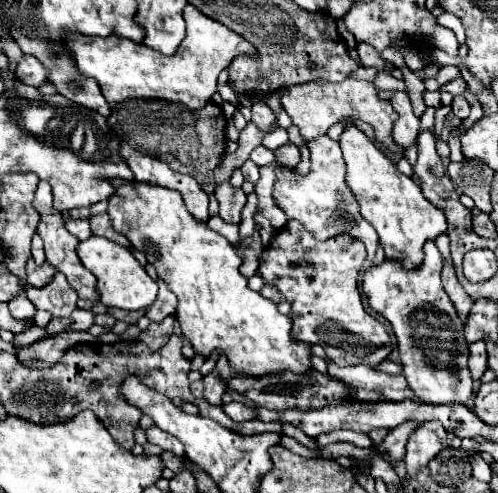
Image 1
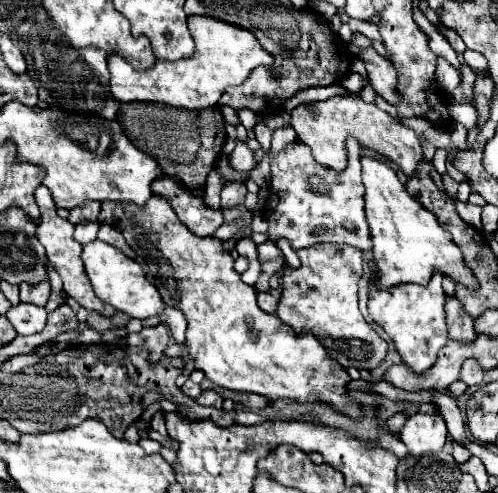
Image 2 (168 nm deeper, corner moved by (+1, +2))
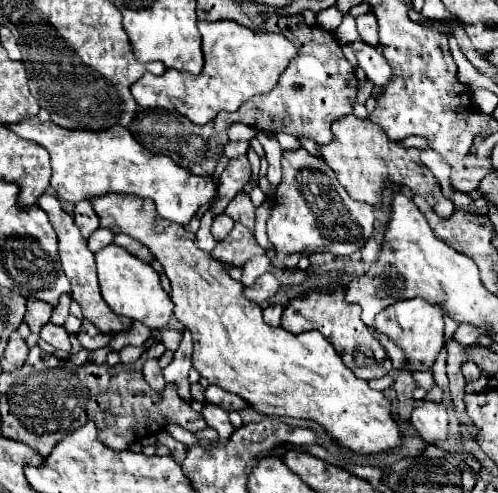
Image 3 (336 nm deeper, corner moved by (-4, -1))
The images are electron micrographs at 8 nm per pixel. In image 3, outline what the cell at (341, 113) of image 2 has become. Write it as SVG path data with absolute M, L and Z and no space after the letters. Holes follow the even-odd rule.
M347 115L345 119L333 123L333 135L335 141L321 147L321 157L325 159L325 163L329 163L339 183L355 201L381 207L383 187L385 183L393 183L407 185L415 195L423 195L441 219L449 219L453 215L453 203L441 195L441 187L435 175L425 165L421 165L419 149L403 149L399 143L389 141L381 127L371 121L359 121L355 115Z

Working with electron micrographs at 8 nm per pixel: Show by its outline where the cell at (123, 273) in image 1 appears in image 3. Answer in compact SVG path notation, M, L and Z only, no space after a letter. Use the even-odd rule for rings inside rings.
M109 245L99 253L95 253L95 261L97 261L99 283L101 283L101 295L113 313L129 317L133 321L141 321L151 329L167 327L173 313L173 303L171 297L161 287L159 273L149 263L137 259L127 249L117 245Z

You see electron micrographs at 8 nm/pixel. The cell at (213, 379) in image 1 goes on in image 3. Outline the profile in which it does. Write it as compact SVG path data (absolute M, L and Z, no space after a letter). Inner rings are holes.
M205 405L203 407L203 417L205 417L207 425L213 427L219 433L219 443L225 445L229 441L231 433L235 431L235 427L229 423L227 411L223 411L221 407L209 407L209 405Z

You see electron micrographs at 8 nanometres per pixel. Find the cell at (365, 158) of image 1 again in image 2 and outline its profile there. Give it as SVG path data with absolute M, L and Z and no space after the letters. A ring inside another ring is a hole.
M362 156L360 164L362 164L362 182L366 188L364 192L366 218L374 242L372 252L378 264L378 272L382 272L378 286L388 288L404 282L426 284L432 276L432 270L440 270L442 274L452 276L456 282L462 282L468 288L476 288L476 278L464 266L462 252L452 242L450 232L436 220L432 212L428 212L424 206L412 200L412 196L408 196L396 172L384 162L374 160L370 156Z

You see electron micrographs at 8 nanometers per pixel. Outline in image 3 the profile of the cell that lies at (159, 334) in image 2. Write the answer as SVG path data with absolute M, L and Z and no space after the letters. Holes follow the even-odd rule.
M147 359L145 367L143 367L143 375L145 375L145 381L151 385L153 391L161 391L165 387L165 379L161 375L157 359Z

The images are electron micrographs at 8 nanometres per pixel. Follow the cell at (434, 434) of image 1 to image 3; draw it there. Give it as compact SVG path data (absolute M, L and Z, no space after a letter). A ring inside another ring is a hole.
M423 401L413 409L411 425L417 429L423 441L431 445L441 445L447 439L447 409L443 403Z

